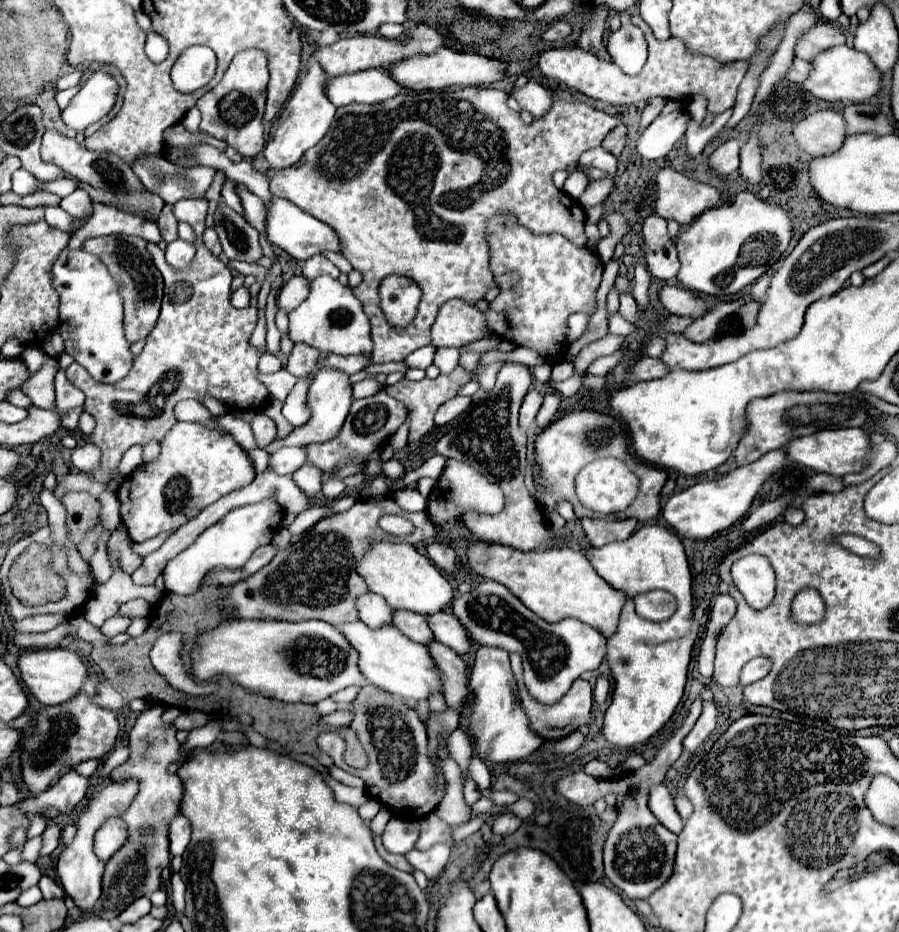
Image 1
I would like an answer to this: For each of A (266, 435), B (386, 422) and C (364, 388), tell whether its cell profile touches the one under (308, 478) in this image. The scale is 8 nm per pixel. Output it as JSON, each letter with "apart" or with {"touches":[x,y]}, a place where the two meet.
{"A":"apart","B":{"touches":[315,465]},"C":"apart"}

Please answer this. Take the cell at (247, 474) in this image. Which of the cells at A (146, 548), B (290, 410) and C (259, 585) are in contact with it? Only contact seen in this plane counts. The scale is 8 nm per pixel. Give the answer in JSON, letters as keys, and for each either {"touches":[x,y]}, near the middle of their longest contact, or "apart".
{"A":{"touches":[148,539]},"B":"apart","C":"apart"}

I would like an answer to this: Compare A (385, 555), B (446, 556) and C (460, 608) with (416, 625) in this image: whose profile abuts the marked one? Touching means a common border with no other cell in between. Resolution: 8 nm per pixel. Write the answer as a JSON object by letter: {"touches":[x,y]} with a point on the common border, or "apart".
{"A":{"touches":[411,611]},"B":"apart","C":"apart"}

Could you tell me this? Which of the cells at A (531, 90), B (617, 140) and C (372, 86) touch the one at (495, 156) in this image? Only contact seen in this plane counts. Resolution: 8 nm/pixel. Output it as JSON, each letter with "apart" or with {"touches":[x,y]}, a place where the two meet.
{"A":{"touches":[549,111]},"B":{"touches":[608,133]},"C":{"touches":[373,103]}}

